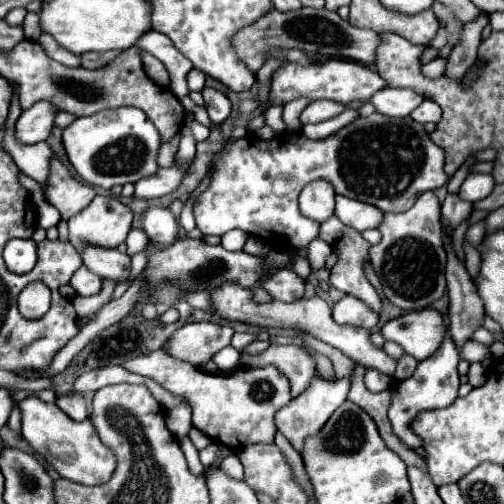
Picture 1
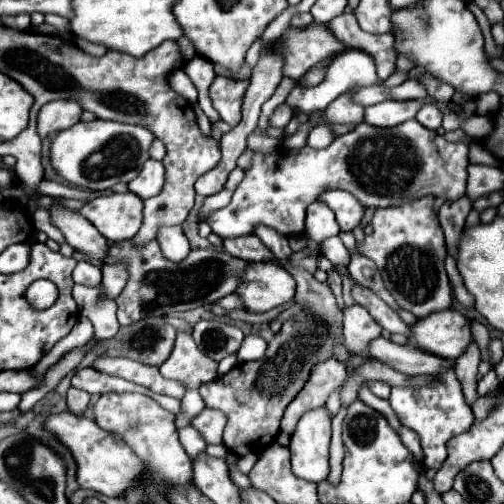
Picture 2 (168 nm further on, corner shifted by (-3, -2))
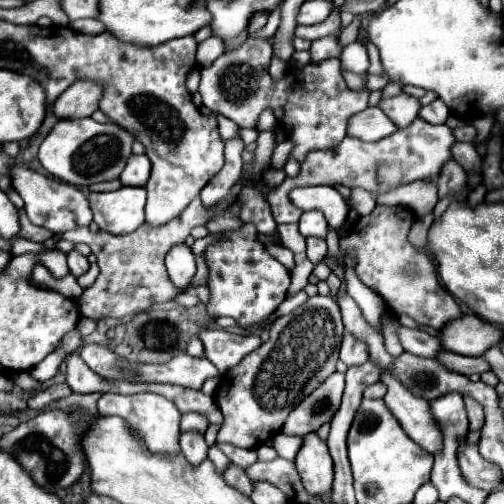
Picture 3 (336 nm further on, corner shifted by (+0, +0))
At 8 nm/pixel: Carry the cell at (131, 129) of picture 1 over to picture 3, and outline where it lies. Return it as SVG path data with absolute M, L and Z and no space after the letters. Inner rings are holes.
M68 119L58 121L48 137L42 141L38 159L42 167L56 179L70 185L92 185L118 179L132 155L134 133L116 123L98 123L94 119Z

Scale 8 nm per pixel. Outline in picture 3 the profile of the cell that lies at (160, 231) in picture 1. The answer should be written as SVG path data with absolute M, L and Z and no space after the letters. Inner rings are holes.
M186 243L174 245L166 255L166 267L168 267L168 275L170 275L174 285L188 287L192 275L196 273L192 249Z

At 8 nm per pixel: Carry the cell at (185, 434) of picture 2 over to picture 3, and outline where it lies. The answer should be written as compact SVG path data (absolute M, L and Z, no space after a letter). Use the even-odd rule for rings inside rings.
M198 413L192 415L182 415L180 421L180 431L198 431L198 433L206 433L208 429L208 421L204 421L204 417L200 417Z

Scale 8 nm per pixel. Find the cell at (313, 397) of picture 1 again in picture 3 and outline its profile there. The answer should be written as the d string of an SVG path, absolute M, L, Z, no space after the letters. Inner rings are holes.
M316 431L306 433L304 443L294 459L298 475L302 477L302 485L308 493L322 495L332 489L332 459L326 447L326 441L318 437Z

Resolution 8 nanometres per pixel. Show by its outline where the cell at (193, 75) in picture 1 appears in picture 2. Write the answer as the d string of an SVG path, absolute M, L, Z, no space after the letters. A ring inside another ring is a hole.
M193 57L189 61L189 65L185 65L185 73L191 77L191 81L195 83L197 91L199 91L199 107L205 111L205 115L209 117L211 123L221 121L219 113L213 109L211 99L209 99L209 85L215 79L215 71L213 71L213 63L203 59L203 57Z

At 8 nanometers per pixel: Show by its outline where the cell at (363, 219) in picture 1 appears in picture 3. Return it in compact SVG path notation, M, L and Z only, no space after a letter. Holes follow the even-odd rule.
M316 185L316 187L298 187L292 189L290 199L294 205L298 205L302 211L318 209L324 213L328 225L332 229L340 229L348 217L348 203L346 199L328 185Z

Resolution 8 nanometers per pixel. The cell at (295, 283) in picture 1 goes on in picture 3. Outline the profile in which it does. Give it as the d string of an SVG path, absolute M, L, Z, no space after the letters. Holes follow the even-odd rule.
M242 225L236 233L224 233L224 241L214 243L206 249L206 261L210 267L210 293L212 299L206 305L208 313L218 317L234 317L242 329L250 329L276 311L276 307L286 299L290 287L290 271L272 259L264 245L256 241L256 229L252 225Z

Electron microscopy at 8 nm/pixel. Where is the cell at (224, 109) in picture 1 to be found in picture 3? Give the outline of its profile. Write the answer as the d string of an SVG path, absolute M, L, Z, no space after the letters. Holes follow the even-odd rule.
M246 39L246 43L236 51L220 55L208 69L202 69L202 81L198 87L198 93L202 95L202 103L212 113L220 113L232 119L238 127L254 127L258 115L266 107L272 107L278 121L286 117L286 131L290 133L290 139L296 143L292 155L298 161L304 161L306 153L312 149L332 149L334 145L338 145L346 137L348 119L360 113L364 107L368 107L368 91L350 91L346 87L344 77L340 73L340 59L326 59L320 63L310 63L302 69L292 69L280 81L272 83L272 77L268 75L270 59L272 59L272 45L268 39Z

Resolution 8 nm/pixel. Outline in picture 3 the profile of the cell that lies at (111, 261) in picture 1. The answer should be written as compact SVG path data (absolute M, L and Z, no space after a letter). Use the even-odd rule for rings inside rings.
M22 165L12 167L10 177L12 177L14 189L24 199L26 215L34 225L46 227L52 233L66 233L70 229L88 227L92 223L92 211L88 207L88 199L74 185L64 185L64 181L60 181L60 179L34 173Z

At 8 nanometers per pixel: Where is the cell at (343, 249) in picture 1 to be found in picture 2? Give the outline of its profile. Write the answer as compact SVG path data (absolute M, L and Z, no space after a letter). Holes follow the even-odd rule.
M355 285L353 287L353 297L359 305L363 305L369 315L383 327L387 329L389 333L399 333L399 335L405 335L409 341L411 341L411 327L407 323L401 321L401 317L385 303L381 301L373 291L361 287L361 285Z

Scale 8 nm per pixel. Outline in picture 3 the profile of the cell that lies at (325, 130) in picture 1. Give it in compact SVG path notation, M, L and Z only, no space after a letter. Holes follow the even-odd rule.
M290 139L278 143L278 147L276 147L274 153L272 153L272 167L274 167L274 169L282 169L282 167L284 167L286 157L292 153L292 147L294 147L294 143L292 143Z

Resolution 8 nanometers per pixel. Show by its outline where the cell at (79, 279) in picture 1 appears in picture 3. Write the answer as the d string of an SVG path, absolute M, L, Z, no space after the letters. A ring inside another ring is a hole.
M70 251L68 253L68 267L70 267L70 273L74 277L80 277L88 271L88 259L76 251Z

